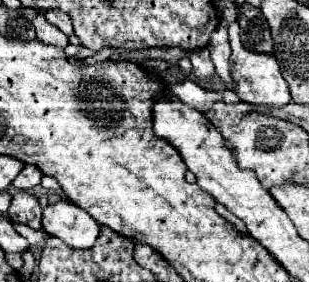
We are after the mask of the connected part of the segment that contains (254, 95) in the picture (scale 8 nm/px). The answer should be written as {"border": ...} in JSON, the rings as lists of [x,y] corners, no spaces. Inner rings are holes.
{"border":[[[238,22],[229,25],[229,41],[231,41],[231,75],[237,83],[235,93],[245,103],[265,103],[265,105],[285,105],[291,101],[289,85],[281,75],[281,69],[273,55],[255,53],[241,45],[240,26]]]}

